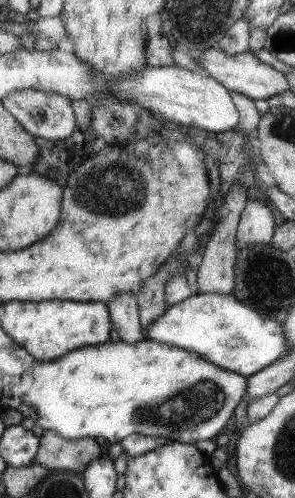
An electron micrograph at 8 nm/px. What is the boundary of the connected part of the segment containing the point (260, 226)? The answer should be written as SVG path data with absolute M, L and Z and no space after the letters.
M248 199L236 235L238 249L245 249L247 243L268 244L274 236L275 226L271 208L263 201Z

